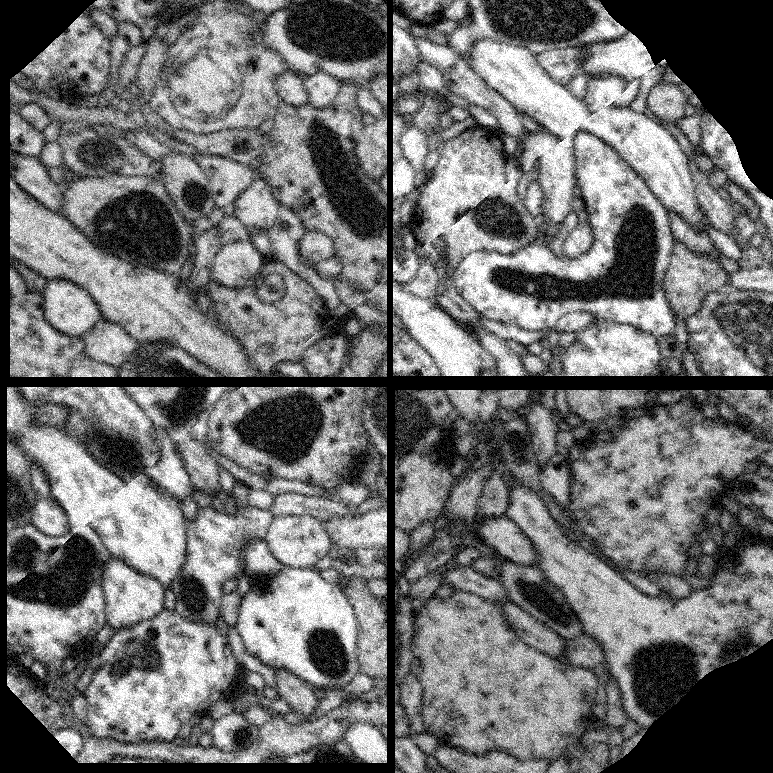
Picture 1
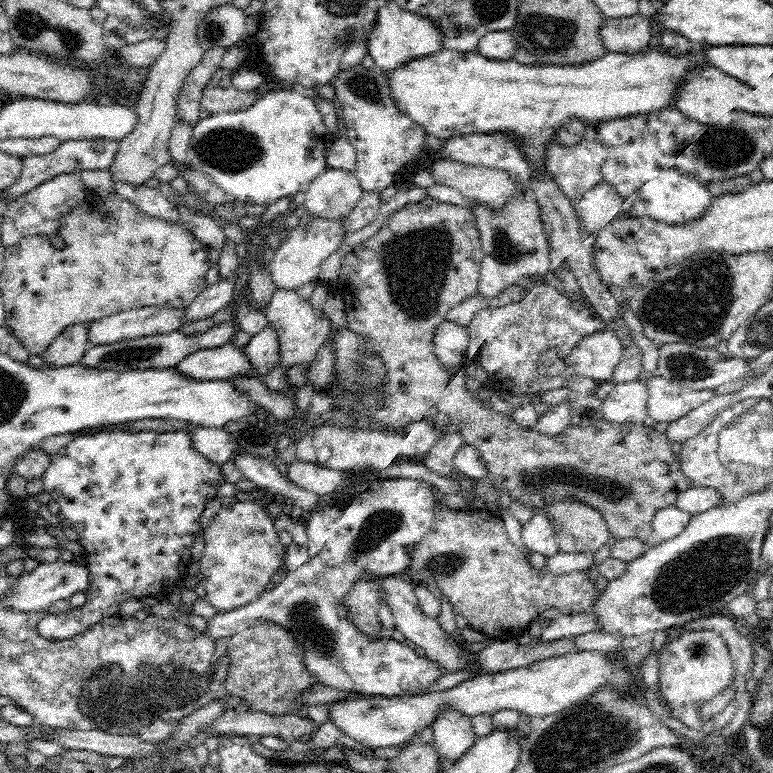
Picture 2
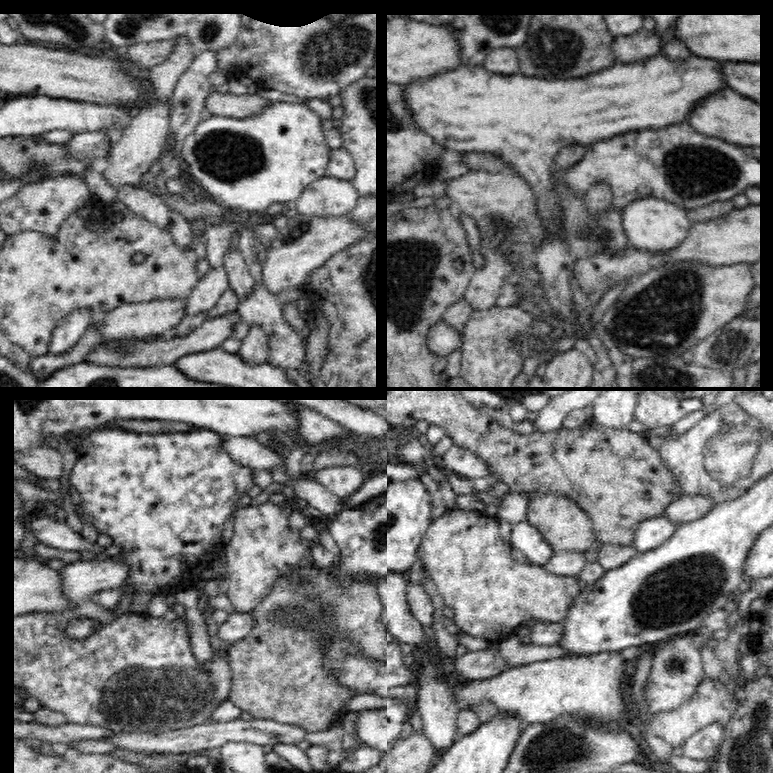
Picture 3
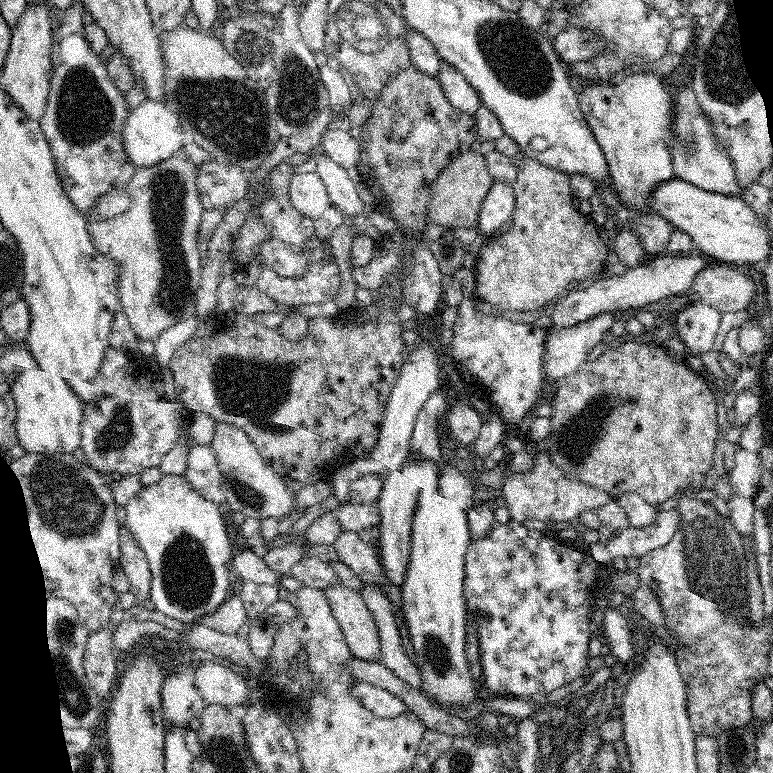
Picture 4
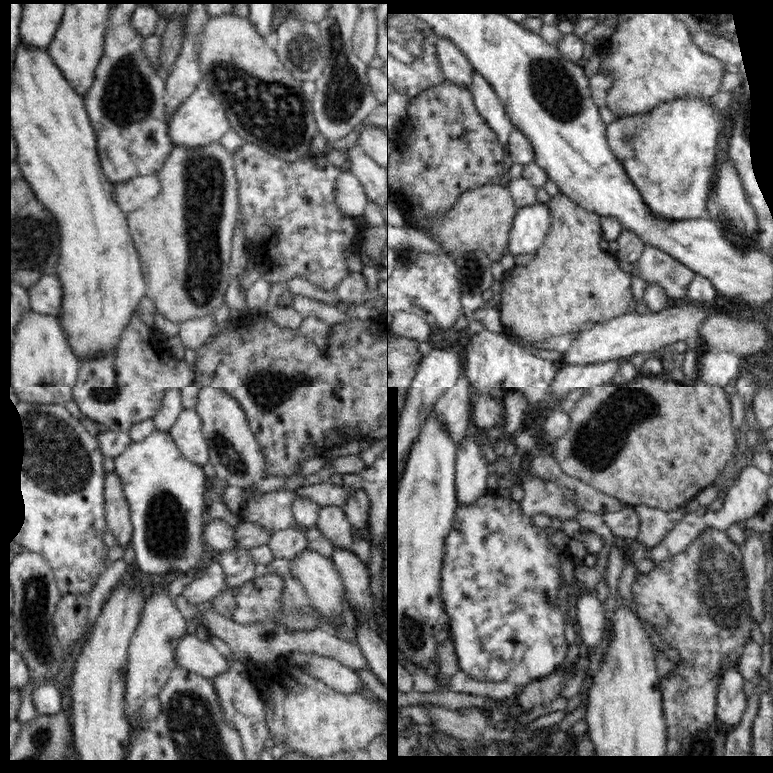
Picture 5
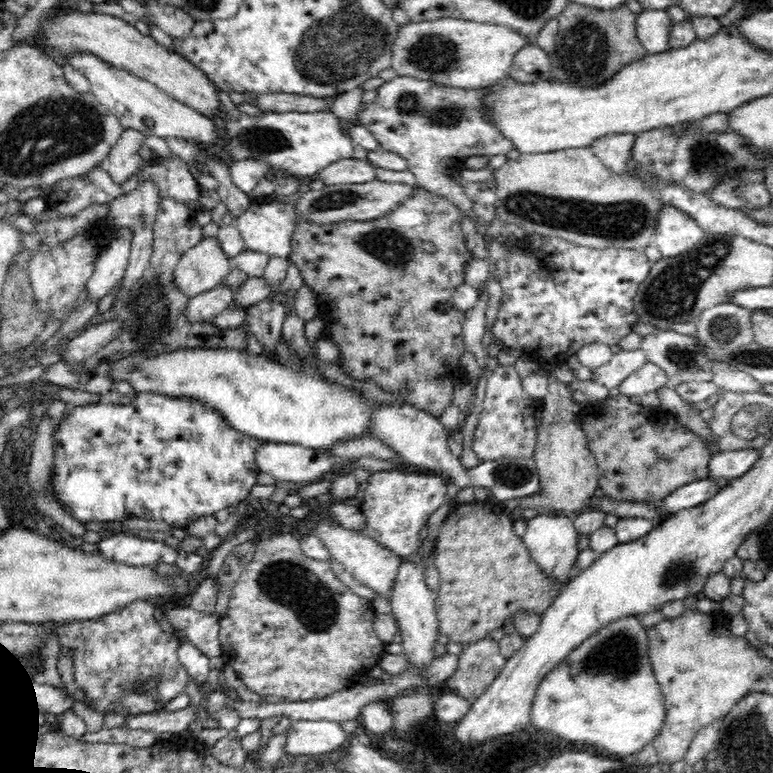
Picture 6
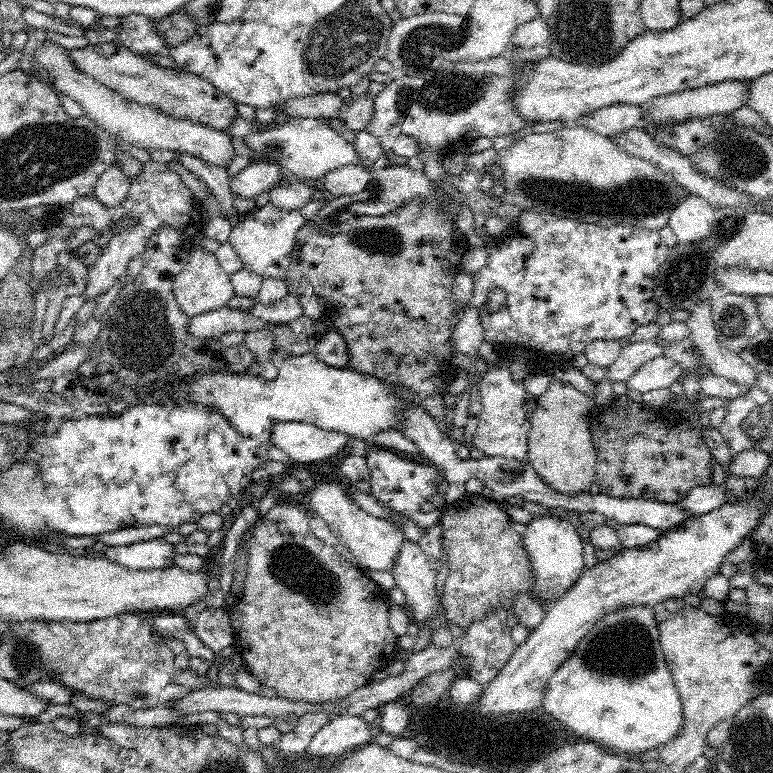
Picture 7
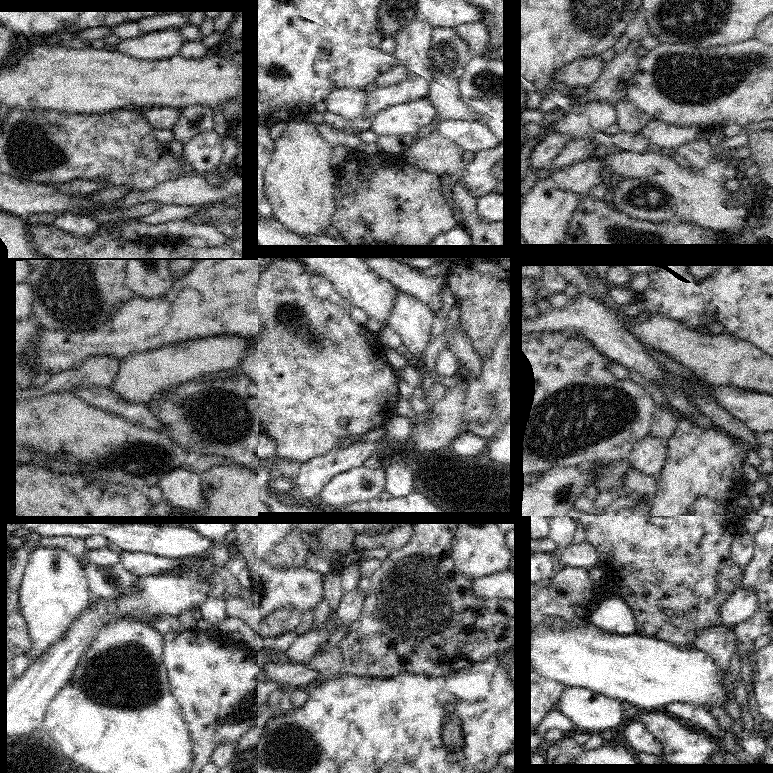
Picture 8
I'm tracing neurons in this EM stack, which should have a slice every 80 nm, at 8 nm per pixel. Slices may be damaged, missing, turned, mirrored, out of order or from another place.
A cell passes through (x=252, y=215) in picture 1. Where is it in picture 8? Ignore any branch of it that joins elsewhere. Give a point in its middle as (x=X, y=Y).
(x=407, y=119)

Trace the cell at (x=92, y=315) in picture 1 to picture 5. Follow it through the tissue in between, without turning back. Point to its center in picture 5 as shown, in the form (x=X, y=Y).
(x=199, y=121)

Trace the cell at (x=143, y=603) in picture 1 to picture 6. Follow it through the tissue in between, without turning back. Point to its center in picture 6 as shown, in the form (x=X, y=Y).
(x=464, y=55)

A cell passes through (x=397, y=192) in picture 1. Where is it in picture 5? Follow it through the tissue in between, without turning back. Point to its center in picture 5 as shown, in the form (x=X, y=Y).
(x=531, y=225)

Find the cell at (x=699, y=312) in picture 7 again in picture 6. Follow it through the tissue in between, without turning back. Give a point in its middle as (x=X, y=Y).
(x=727, y=379)

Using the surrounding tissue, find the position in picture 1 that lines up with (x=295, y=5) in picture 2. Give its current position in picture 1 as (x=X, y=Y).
(x=173, y=693)

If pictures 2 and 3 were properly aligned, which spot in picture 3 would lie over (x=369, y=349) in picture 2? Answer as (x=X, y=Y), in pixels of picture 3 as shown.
(x=358, y=354)

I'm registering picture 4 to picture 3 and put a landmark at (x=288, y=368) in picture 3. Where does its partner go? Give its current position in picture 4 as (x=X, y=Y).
(x=385, y=482)

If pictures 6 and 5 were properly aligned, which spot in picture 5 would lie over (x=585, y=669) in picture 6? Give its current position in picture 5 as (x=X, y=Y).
(x=648, y=168)

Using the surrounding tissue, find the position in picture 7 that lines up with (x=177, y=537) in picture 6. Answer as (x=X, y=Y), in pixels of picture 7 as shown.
(x=175, y=543)

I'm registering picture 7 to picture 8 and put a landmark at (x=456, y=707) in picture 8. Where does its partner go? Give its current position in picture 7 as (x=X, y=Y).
(x=183, y=444)

